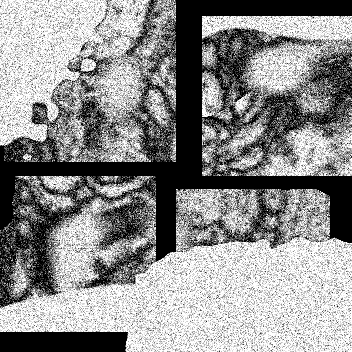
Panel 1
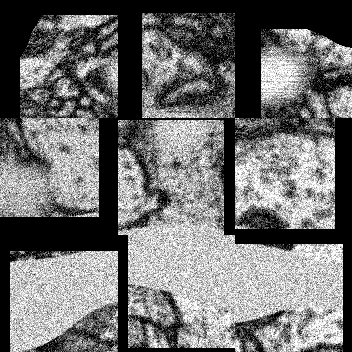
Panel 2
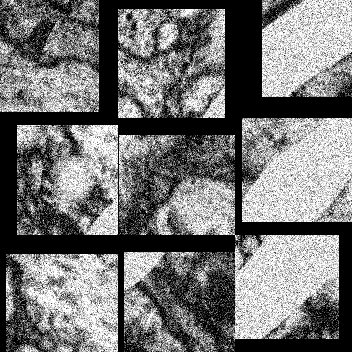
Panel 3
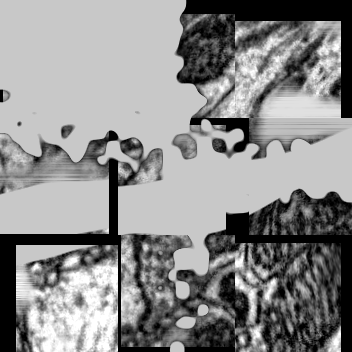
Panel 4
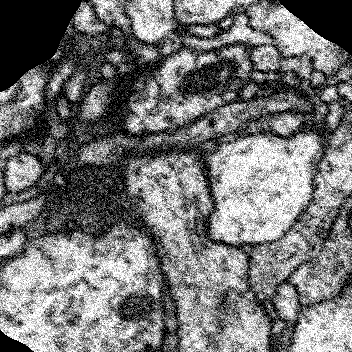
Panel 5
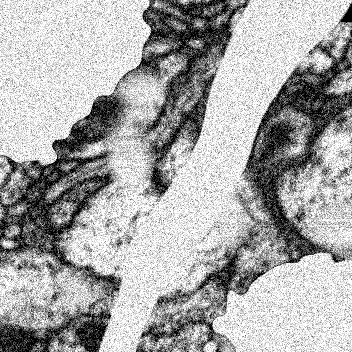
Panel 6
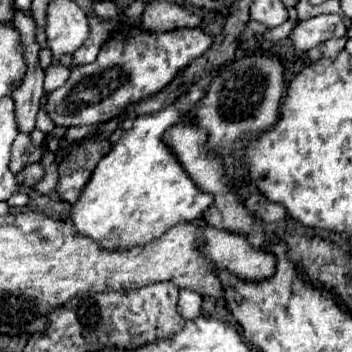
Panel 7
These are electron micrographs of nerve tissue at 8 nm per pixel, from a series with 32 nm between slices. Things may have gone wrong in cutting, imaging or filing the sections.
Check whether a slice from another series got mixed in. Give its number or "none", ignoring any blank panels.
4

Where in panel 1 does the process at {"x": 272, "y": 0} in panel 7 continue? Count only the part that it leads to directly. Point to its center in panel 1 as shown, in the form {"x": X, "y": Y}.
{"x": 207, "y": 97}

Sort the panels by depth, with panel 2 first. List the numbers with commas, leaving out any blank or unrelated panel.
2, 5, 1, 6, 3, 7

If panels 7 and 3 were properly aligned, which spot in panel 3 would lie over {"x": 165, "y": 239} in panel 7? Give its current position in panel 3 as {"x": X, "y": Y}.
{"x": 142, "y": 109}

